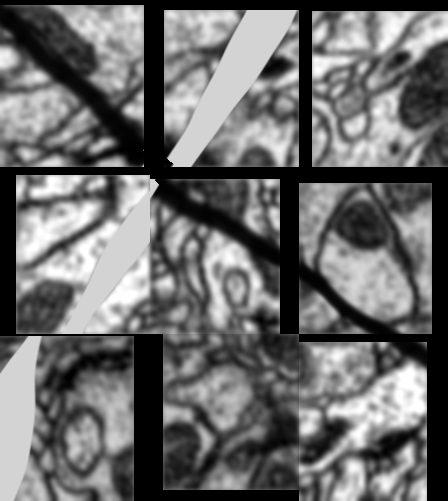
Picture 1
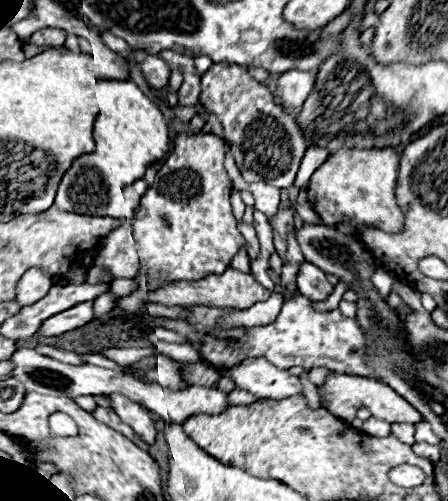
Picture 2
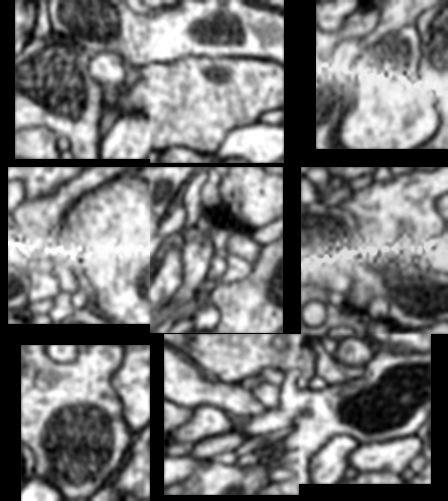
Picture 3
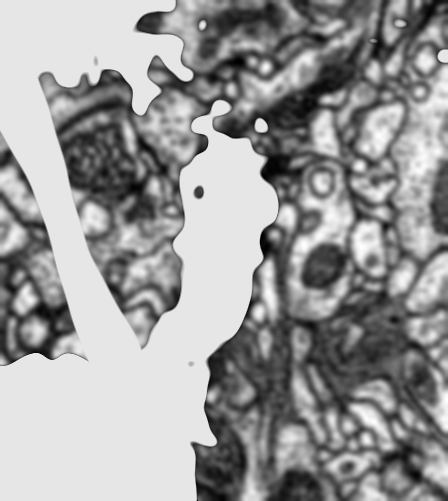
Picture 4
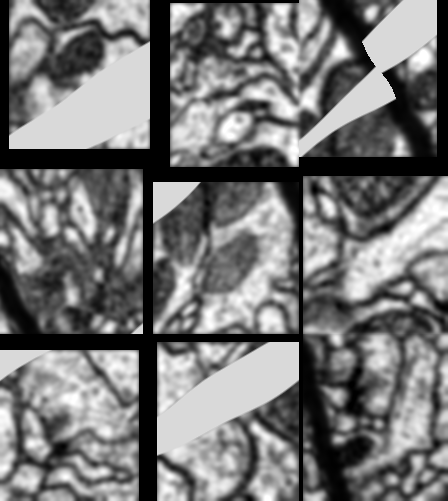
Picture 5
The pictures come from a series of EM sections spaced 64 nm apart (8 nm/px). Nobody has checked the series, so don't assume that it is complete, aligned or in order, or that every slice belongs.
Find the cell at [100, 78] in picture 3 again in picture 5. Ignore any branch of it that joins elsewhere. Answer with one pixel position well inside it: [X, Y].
[234, 127]

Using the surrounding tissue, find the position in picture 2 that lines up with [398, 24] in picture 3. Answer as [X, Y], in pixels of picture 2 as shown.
[69, 215]

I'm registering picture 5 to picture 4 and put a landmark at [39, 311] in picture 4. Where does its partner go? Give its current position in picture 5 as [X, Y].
[223, 32]

